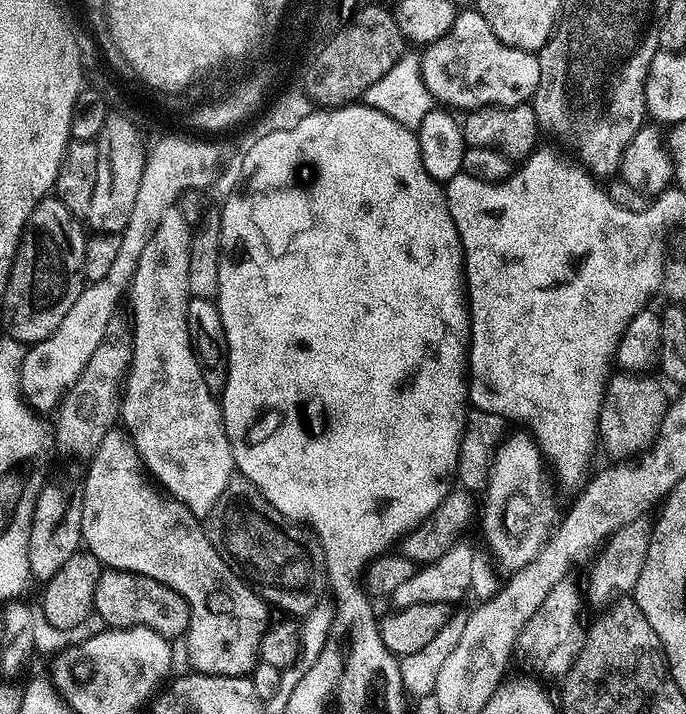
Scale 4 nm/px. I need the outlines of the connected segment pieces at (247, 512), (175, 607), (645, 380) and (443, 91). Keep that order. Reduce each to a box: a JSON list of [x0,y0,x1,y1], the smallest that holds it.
[[206,478,328,618],[92,567,190,642],[599,370,670,458],[422,10,539,110]]

